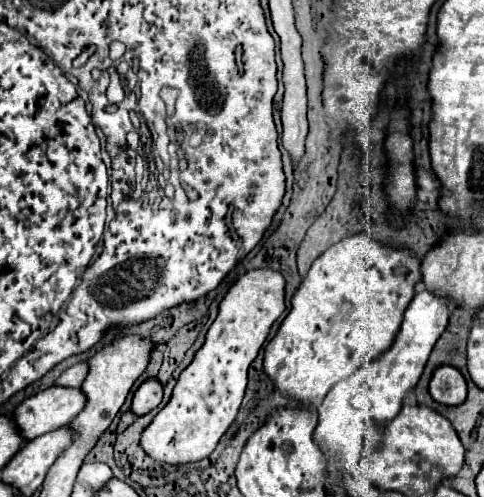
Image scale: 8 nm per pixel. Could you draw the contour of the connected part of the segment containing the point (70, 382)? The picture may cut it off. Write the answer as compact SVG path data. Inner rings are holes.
M74 364L74 366L70 366L68 370L64 370L64 372L60 374L60 378L54 382L54 386L70 386L70 388L78 388L78 386L82 384L86 372L88 372L86 364Z

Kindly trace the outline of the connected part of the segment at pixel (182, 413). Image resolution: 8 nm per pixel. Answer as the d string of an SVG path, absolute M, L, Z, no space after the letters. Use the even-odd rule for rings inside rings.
M258 268L258 270L248 270L246 274L238 276L238 280L230 286L230 290L226 292L226 296L220 302L218 316L206 334L204 346L196 352L192 364L180 374L170 402L156 414L152 424L142 434L142 448L150 458L164 462L164 464L186 464L186 462L202 460L212 454L218 440L224 436L224 432L234 422L234 418L240 410L246 382L248 382L246 372L248 372L250 364L254 362L254 358L258 356L272 324L278 320L278 316L284 312L284 308L286 308L284 278L278 272L274 272L270 268Z

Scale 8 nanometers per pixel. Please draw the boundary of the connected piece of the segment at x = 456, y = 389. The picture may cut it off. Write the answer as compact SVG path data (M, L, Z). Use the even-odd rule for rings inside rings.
M438 366L430 378L430 396L440 404L462 404L466 400L466 380L454 366Z

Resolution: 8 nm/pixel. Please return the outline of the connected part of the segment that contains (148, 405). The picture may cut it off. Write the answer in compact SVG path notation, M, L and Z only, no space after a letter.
M152 378L152 380L146 380L146 382L134 392L130 410L132 410L136 416L144 416L144 414L148 414L150 410L154 410L160 402L162 402L162 384L160 384L156 378Z

